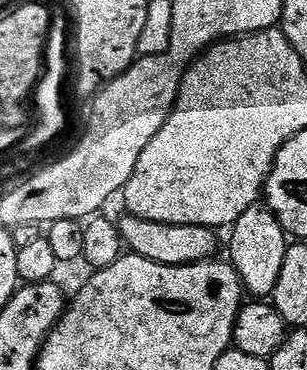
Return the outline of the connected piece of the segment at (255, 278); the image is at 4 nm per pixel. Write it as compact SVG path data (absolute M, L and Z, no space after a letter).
M258 205L247 209L239 221L235 221L229 235L228 262L239 273L242 288L249 291L254 300L265 301L272 296L276 283L279 281L279 272L283 269L283 257L287 257L290 240L277 215L267 205Z

